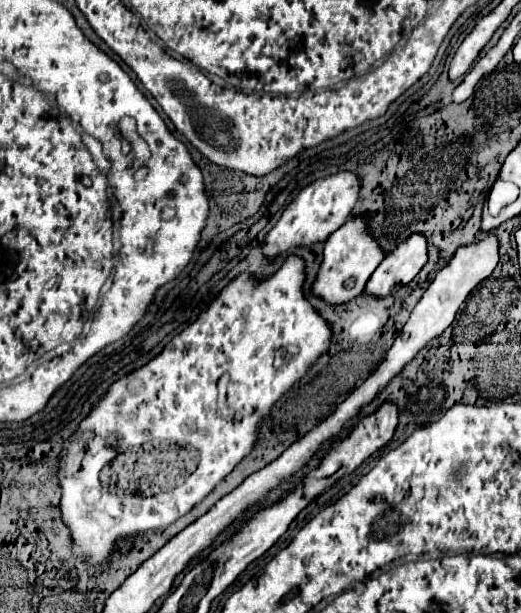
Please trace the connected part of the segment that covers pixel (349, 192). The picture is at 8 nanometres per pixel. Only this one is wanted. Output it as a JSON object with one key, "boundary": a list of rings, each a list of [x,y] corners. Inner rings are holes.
{"boundary":[[[338,171],[324,179],[316,179],[306,185],[284,209],[280,221],[266,235],[264,255],[274,257],[278,253],[286,253],[292,247],[308,247],[314,243],[324,243],[326,237],[336,231],[352,213],[358,195],[360,195],[360,175],[354,171]]]}

